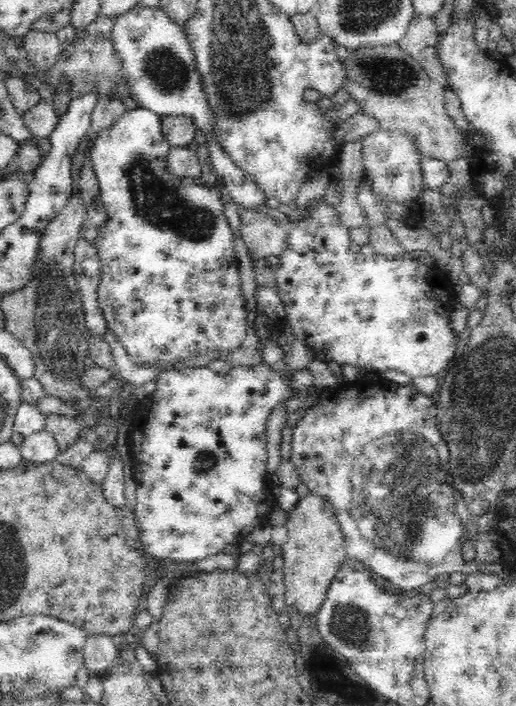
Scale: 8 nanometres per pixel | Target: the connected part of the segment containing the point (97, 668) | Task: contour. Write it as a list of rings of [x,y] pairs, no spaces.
[[[94,635],[87,638],[84,646],[85,666],[91,676],[97,676],[105,669],[120,662],[120,649],[106,635]]]

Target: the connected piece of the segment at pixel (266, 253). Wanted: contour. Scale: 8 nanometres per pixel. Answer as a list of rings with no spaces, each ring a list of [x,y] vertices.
[[[239,207],[240,221],[242,225],[238,232],[248,249],[252,262],[262,260],[256,269],[265,269],[265,258],[282,258],[284,251],[290,248],[290,231],[276,224],[276,218],[272,218],[266,211],[248,211]]]

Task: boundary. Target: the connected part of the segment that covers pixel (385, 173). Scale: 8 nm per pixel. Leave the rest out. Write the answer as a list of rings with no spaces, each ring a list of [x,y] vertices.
[[[378,128],[363,136],[362,161],[365,180],[376,196],[377,210],[383,212],[385,221],[394,220],[390,206],[404,206],[400,218],[403,225],[410,228],[422,228],[424,223],[424,200],[428,197],[428,184],[424,181],[424,155],[415,136],[406,128]]]

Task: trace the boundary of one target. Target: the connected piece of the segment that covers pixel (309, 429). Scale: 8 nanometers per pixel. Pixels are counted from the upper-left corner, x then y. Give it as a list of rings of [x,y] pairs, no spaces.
[[[358,378],[354,382],[342,381],[333,388],[326,388],[315,397],[315,402],[305,411],[304,416],[296,422],[294,434],[292,436],[291,461],[297,466],[301,482],[306,484],[310,494],[326,499],[337,521],[340,523],[344,537],[344,546],[347,556],[356,558],[368,565],[374,575],[382,576],[390,582],[391,588],[395,590],[412,590],[420,588],[444,574],[444,572],[466,572],[468,564],[463,558],[463,544],[466,541],[465,534],[468,532],[469,510],[459,492],[455,488],[453,479],[450,478],[452,470],[451,451],[449,443],[444,440],[437,420],[438,407],[436,395],[428,396],[427,393],[420,392],[413,383],[407,385],[398,384],[387,380],[364,380]]]

